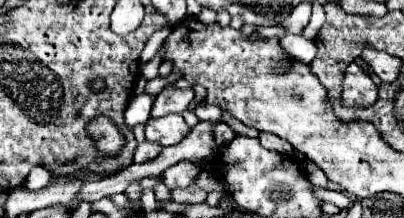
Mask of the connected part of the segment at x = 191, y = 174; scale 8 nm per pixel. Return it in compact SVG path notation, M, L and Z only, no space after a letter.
M181 160L181 162L177 162L175 166L171 166L163 172L163 182L169 190L187 188L201 174L201 170L203 168L199 164L189 162L189 160Z

